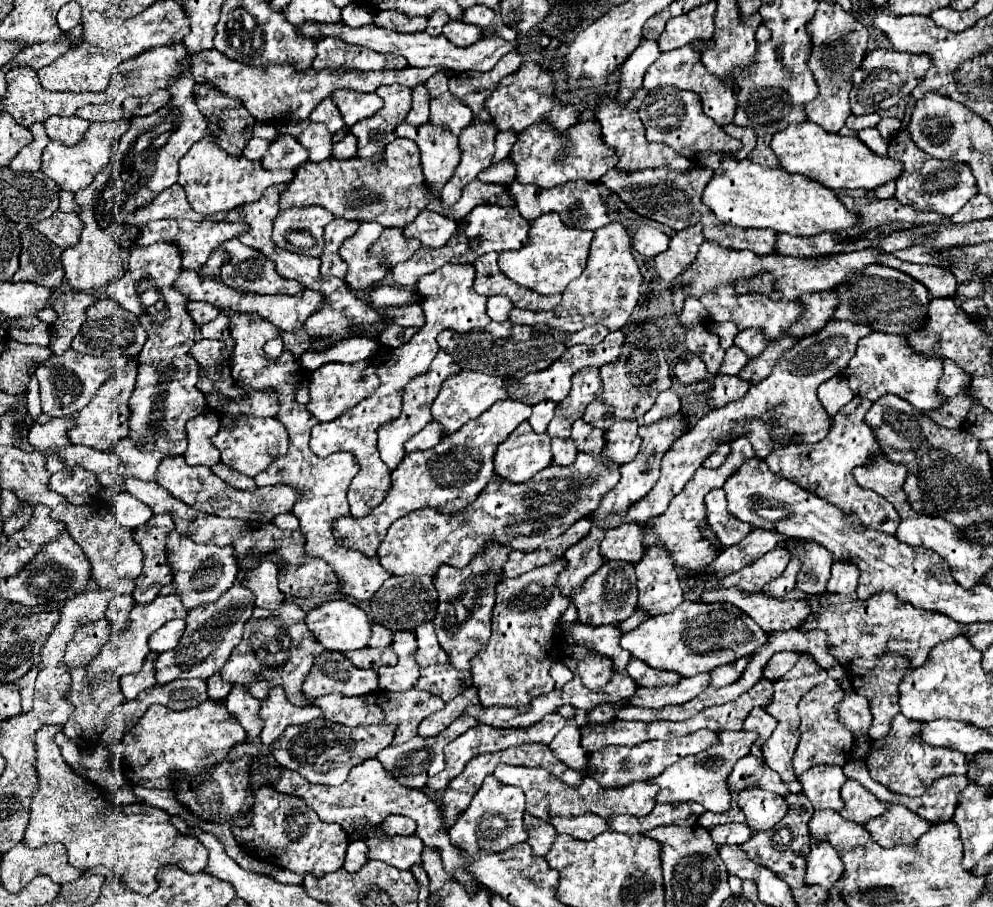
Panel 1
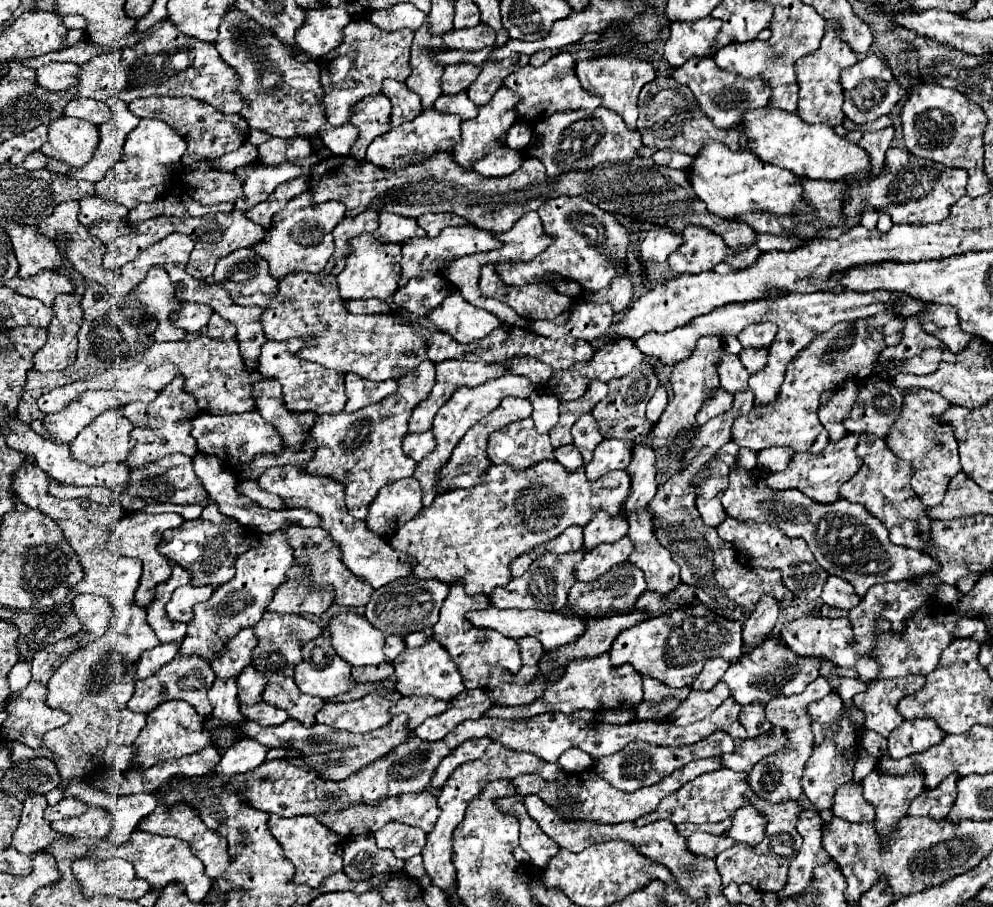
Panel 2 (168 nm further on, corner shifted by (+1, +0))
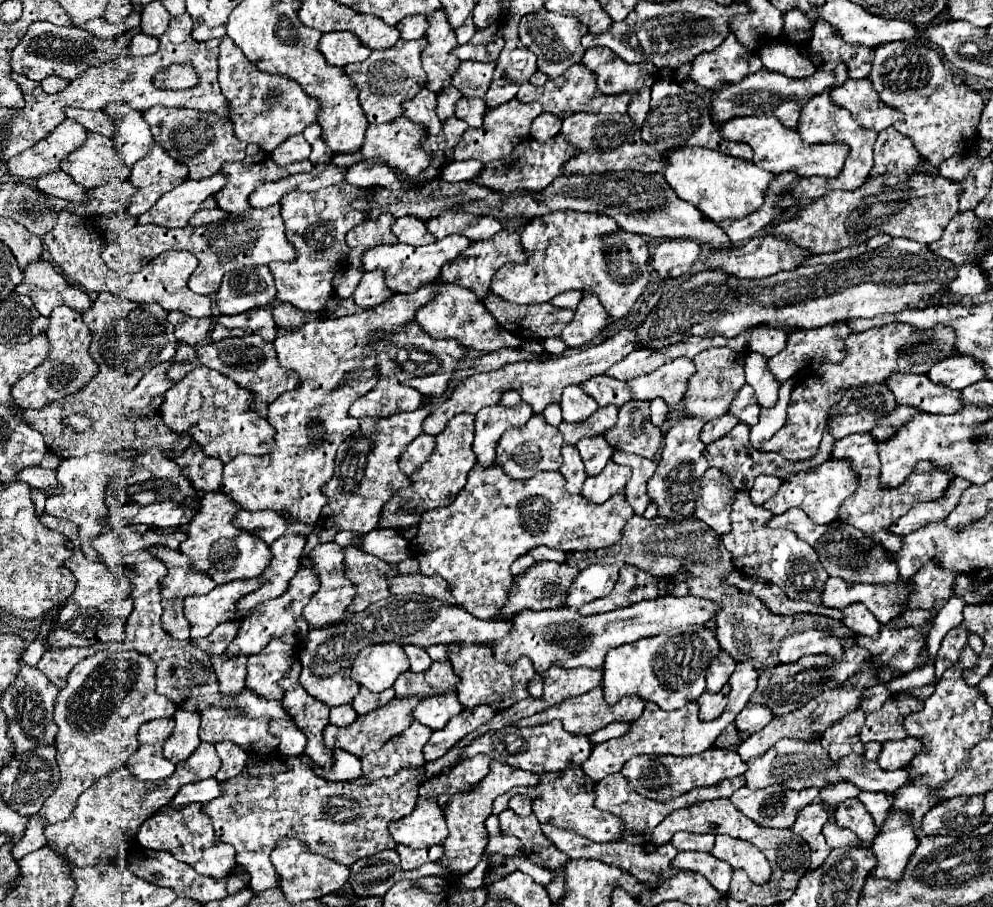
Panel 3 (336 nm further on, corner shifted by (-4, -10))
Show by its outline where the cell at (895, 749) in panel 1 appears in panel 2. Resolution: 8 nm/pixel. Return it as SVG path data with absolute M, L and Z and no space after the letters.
M871 772L863 780L865 800L875 806L875 830L885 842L901 816L907 816L907 808L915 796L925 790L919 772L909 772L909 776L877 776Z

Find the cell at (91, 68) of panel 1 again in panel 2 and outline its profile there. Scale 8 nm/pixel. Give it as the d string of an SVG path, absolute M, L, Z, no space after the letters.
M51 62L37 68L37 82L47 90L65 90L71 88L77 80L79 66L71 62Z

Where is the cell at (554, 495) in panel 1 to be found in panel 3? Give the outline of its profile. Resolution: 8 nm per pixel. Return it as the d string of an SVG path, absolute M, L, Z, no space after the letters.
M476 464L470 470L466 486L450 506L434 508L422 514L422 522L418 524L418 532L412 540L422 574L442 576L448 582L456 604L464 606L476 618L490 620L498 616L498 610L506 604L510 586L514 586L514 576L510 574L512 562L534 546L548 546L564 552L614 546L622 536L624 524L634 514L624 498L624 492L610 496L608 502L590 504L586 498L582 498L582 494L566 492L564 486L566 480L560 472L538 472L530 480L510 480L498 464L492 464L488 468Z

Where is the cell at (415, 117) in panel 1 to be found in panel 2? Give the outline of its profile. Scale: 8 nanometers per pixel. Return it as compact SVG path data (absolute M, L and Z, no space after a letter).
M429 18L425 24L415 32L415 40L411 46L411 76L405 80L413 92L421 96L423 108L435 104L435 100L443 94L441 92L441 76L445 66L435 60L435 54L445 52L445 44L441 36L431 34Z

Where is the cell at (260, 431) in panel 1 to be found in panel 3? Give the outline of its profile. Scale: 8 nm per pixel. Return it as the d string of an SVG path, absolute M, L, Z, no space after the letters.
M202 366L192 370L164 394L160 416L168 428L182 428L180 432L190 432L204 454L230 462L240 454L270 454L274 446L274 428L258 414L252 414L250 404L252 394L248 390L236 386L234 380L218 374L216 370Z

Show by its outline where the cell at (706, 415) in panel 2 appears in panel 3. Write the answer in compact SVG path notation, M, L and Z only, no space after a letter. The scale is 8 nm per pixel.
M730 412L724 414L724 416L720 416L720 418L714 418L714 420L710 420L710 422L704 424L704 428L700 432L700 440L704 444L710 444L710 442L722 438L724 434L728 434L736 424L738 424L738 420Z

